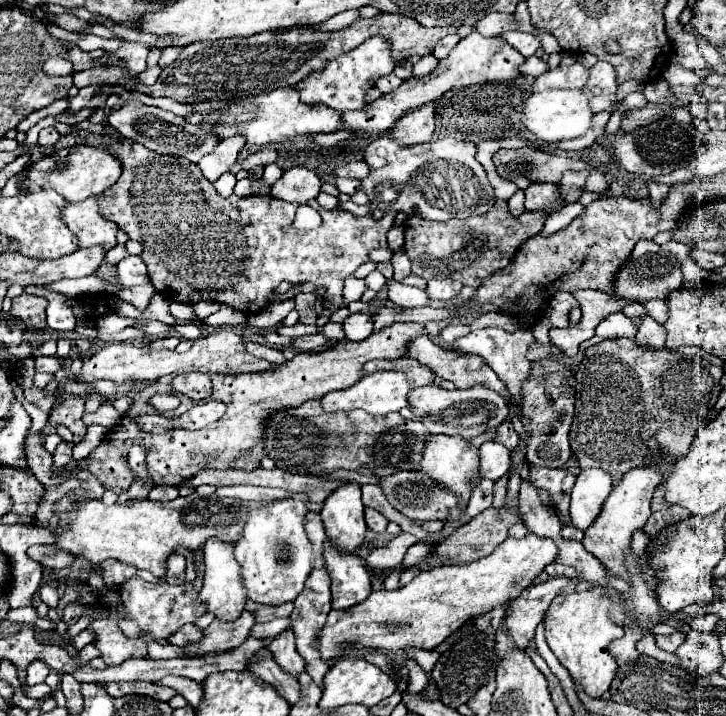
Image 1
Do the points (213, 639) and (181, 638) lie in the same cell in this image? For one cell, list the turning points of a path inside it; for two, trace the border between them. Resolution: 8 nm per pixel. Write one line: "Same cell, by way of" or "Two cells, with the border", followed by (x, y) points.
Two cells, with the border (182, 647), (186, 646), (186, 644), (201, 640), (203, 630)

